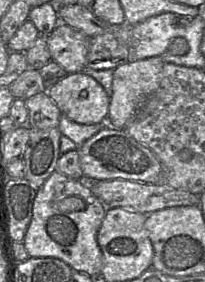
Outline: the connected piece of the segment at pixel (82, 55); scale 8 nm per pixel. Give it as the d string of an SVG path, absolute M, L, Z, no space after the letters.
M58 23L46 37L52 61L68 74L82 72L87 67L90 37L64 23Z

